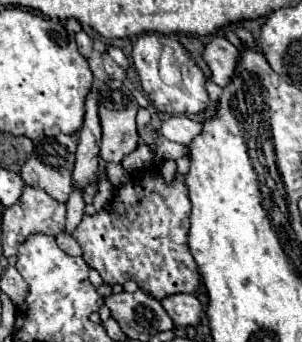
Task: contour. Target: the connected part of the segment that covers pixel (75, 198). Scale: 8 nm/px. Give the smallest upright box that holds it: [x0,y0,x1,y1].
[64,188,84,236]

